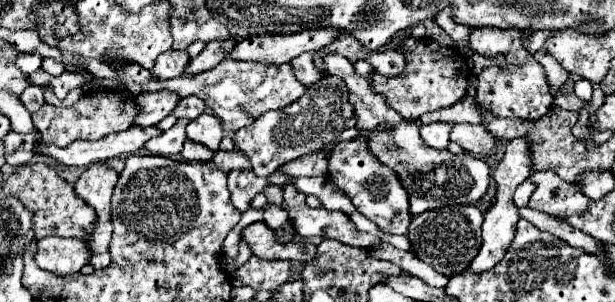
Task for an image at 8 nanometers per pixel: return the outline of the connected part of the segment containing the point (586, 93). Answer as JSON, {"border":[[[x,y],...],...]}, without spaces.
{"border":[[[578,80],[574,84],[574,92],[576,96],[580,96],[582,100],[592,100],[592,82],[590,80]]]}

